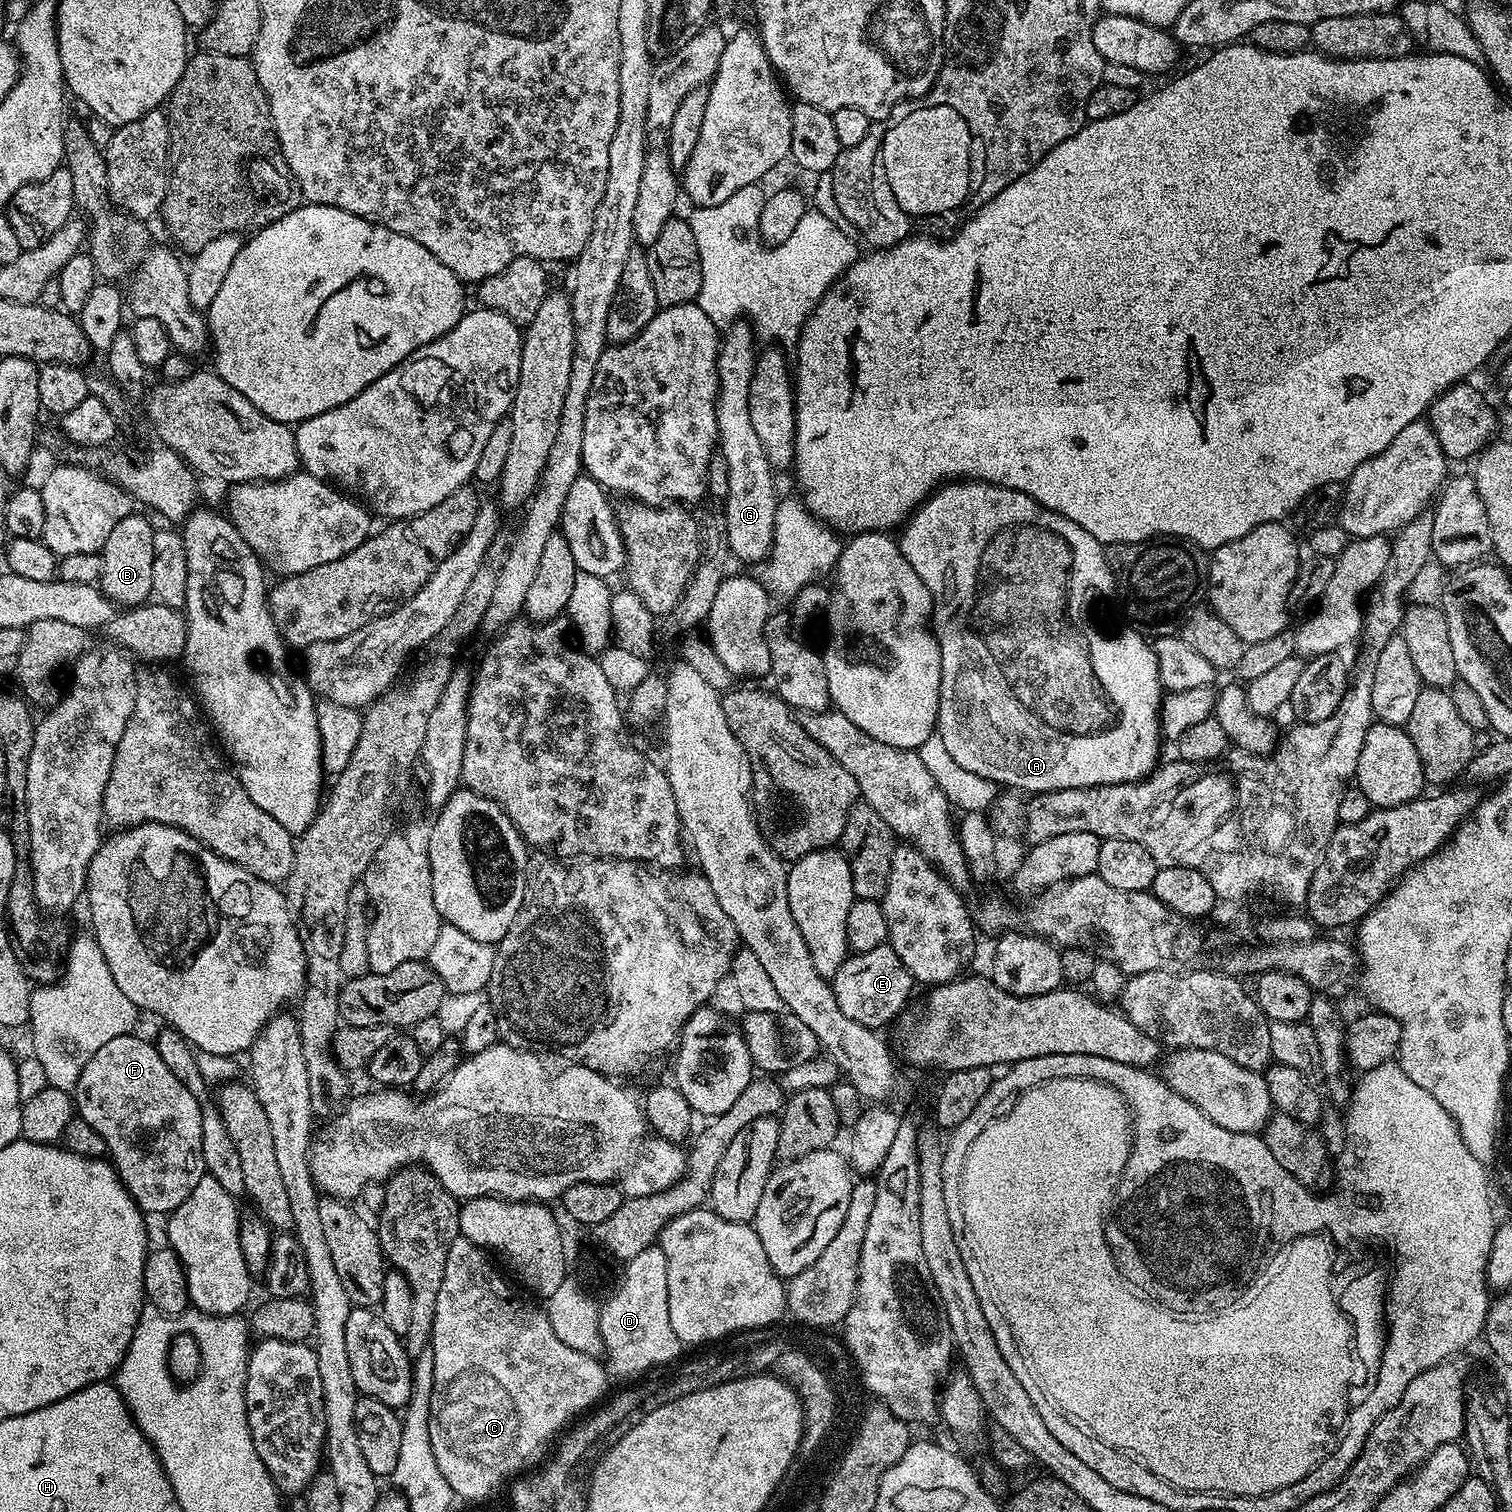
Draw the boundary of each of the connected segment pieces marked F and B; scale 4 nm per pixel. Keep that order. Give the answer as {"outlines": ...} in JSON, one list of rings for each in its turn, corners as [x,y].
{"outlines":[[[[136,1035],[110,1038],[106,1046],[94,1050],[77,1080],[74,1112],[79,1119],[90,1122],[102,1142],[106,1142],[107,1155],[140,1211],[169,1214],[186,1201],[198,1180],[206,1174],[202,1158],[202,1111],[194,1095],[163,1062],[155,1043]]],[[[139,514],[122,518],[122,522],[118,522],[114,530],[110,530],[110,538],[106,538],[103,548],[99,551],[102,572],[98,587],[113,605],[139,606],[153,595],[151,588],[151,566],[154,559],[153,533],[154,525],[152,526],[146,517]]]]}

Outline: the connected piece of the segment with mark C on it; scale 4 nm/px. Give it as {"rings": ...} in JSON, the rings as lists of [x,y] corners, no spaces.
{"rings":[[[465,1236],[456,1237],[446,1254],[446,1274],[442,1278],[442,1290],[438,1290],[430,1341],[430,1442],[446,1482],[464,1500],[488,1500],[510,1478],[535,1469],[549,1455],[557,1437],[577,1417],[605,1399],[604,1391],[610,1381],[605,1365],[596,1356],[566,1346],[554,1334],[547,1311],[543,1307],[535,1308],[531,1299],[523,1300],[508,1285],[509,1277],[503,1271],[500,1273],[491,1259],[485,1249]]]}

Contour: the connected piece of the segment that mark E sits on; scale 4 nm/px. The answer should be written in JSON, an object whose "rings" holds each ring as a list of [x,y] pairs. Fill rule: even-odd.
{"rings":[[[888,944],[878,946],[874,950],[866,950],[849,955],[848,959],[842,962],[838,971],[830,977],[832,993],[834,998],[838,998],[838,1006],[842,1009],[842,1014],[854,1022],[858,1022],[867,1028],[883,1029],[883,1024],[888,1024],[904,1008],[904,1003],[908,1000],[908,995],[914,989],[912,975],[906,970],[902,958]]]}

